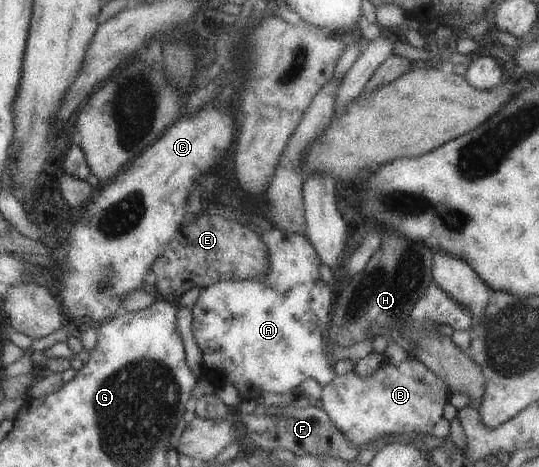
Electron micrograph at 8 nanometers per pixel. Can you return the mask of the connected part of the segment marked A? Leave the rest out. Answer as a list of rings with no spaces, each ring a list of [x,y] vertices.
[[[268,228],[264,232],[260,232],[258,238],[262,240],[264,248],[268,250],[268,272],[262,276],[262,278],[245,278],[244,280],[220,280],[205,286],[198,297],[194,306],[191,309],[191,330],[192,336],[195,339],[196,345],[200,348],[200,358],[202,358],[201,366],[205,375],[209,376],[211,380],[215,380],[215,386],[221,387],[225,384],[234,386],[237,390],[237,394],[241,400],[251,400],[256,397],[257,394],[262,392],[270,392],[270,394],[282,394],[288,392],[290,388],[298,386],[302,380],[306,378],[312,378],[324,386],[327,382],[330,382],[334,378],[334,371],[328,358],[324,355],[323,343],[322,343],[322,331],[325,330],[327,321],[329,318],[329,312],[331,310],[332,298],[334,292],[332,288],[318,277],[318,262],[320,259],[313,249],[313,246],[308,242],[308,239],[302,234],[292,234],[292,232],[286,232],[286,230],[278,230],[278,228]]]

